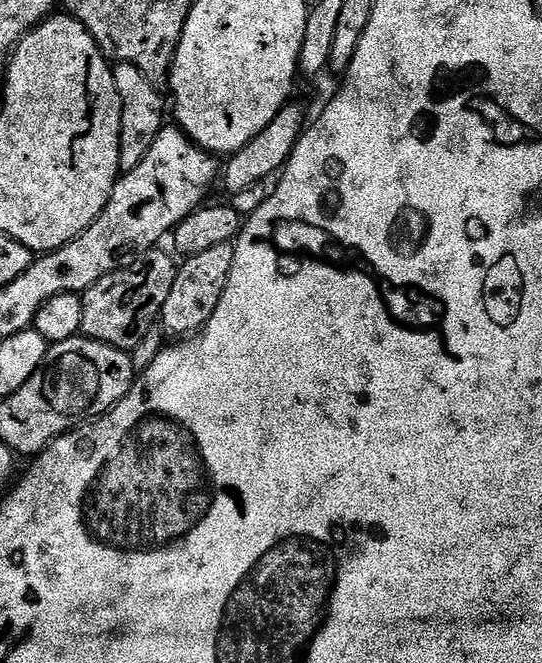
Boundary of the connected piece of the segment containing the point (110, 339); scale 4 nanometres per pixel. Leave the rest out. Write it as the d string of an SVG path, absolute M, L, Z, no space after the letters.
M160 251L144 253L130 267L106 274L106 278L94 282L94 286L84 291L80 332L87 339L131 353L150 330L157 327L162 306L166 306L166 298L170 298L170 286L174 286L178 267L177 261L172 261L166 253Z

